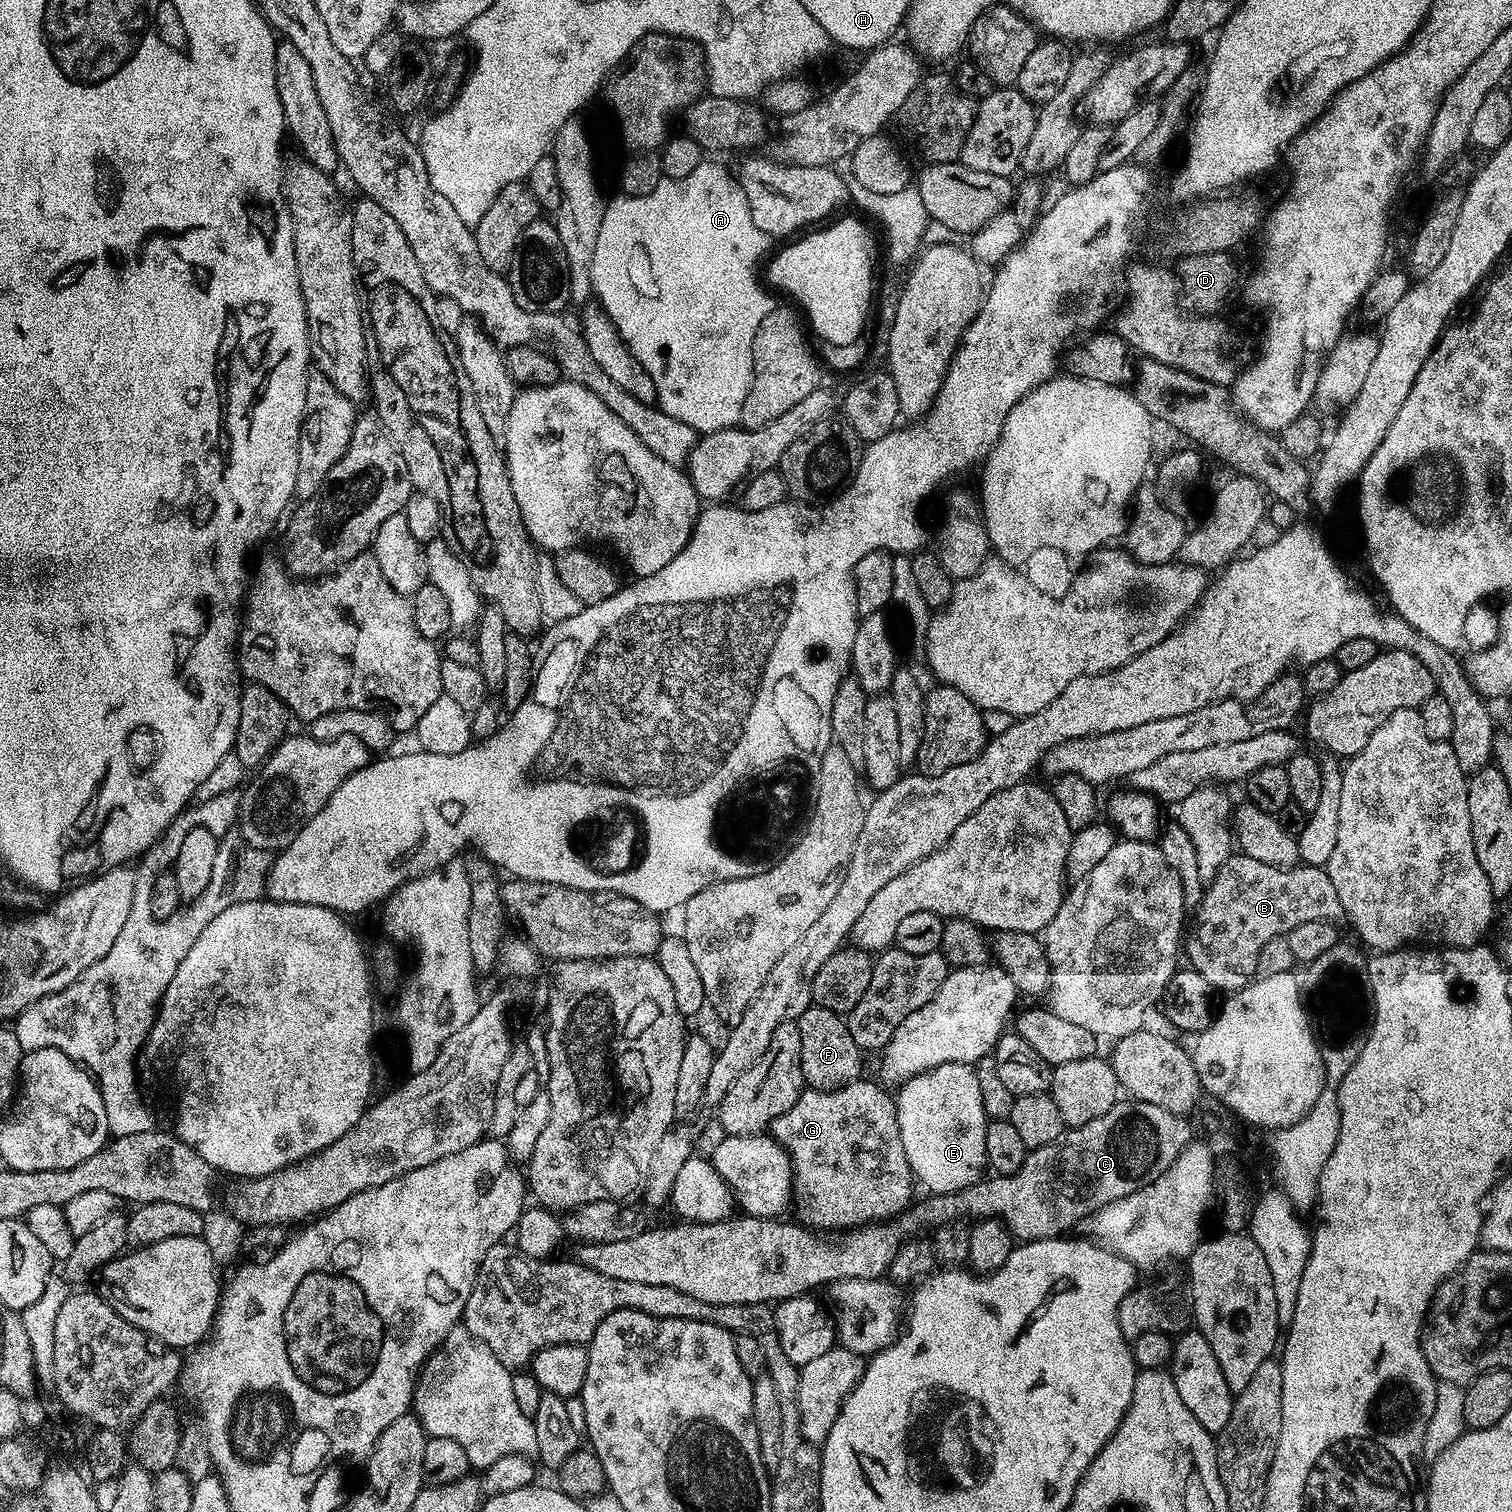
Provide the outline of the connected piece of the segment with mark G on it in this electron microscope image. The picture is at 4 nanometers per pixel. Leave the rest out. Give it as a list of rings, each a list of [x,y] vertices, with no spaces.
[[[861,1078],[834,1092],[819,1092],[805,1087],[798,1102],[770,1126],[772,1139],[787,1150],[793,1169],[798,1170],[794,1176],[794,1212],[796,1208],[800,1215],[799,1223],[809,1229],[859,1228],[890,1220],[913,1203],[914,1173],[906,1158],[906,1150],[902,1150],[902,1134],[896,1121],[896,1101],[883,1092],[885,1089],[879,1083],[876,1084]]]

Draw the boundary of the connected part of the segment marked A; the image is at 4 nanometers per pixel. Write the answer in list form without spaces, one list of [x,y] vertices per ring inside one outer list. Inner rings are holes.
[[[705,162],[686,174],[681,180],[661,179],[658,186],[645,196],[617,195],[617,200],[607,201],[598,242],[594,249],[592,270],[592,290],[604,313],[612,319],[624,345],[638,358],[638,362],[650,374],[656,391],[656,404],[670,418],[678,418],[678,422],[686,422],[698,434],[721,432],[724,428],[735,428],[740,423],[742,402],[746,402],[746,394],[752,381],[752,347],[754,334],[758,334],[758,326],[762,326],[762,318],[770,314],[774,301],[760,289],[756,281],[756,263],[764,256],[770,244],[770,237],[754,226],[754,218],[750,218],[750,206],[746,202],[746,194],[740,188],[740,181],[732,176],[720,164]]]

